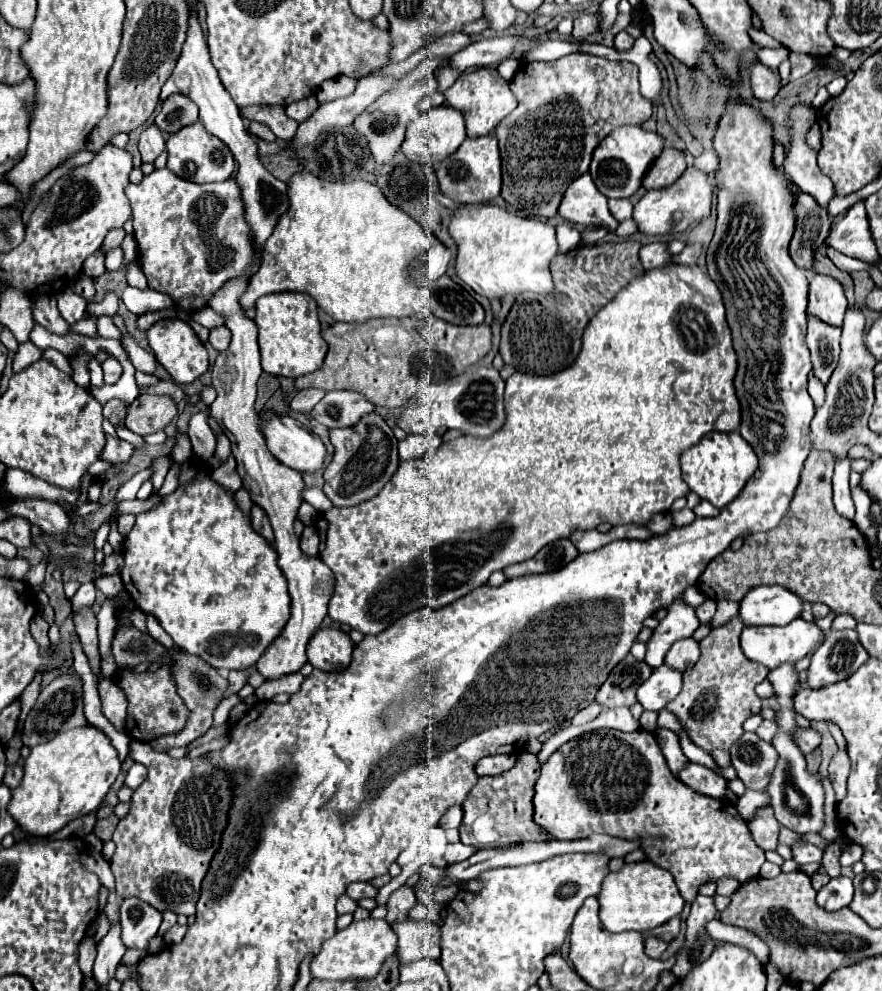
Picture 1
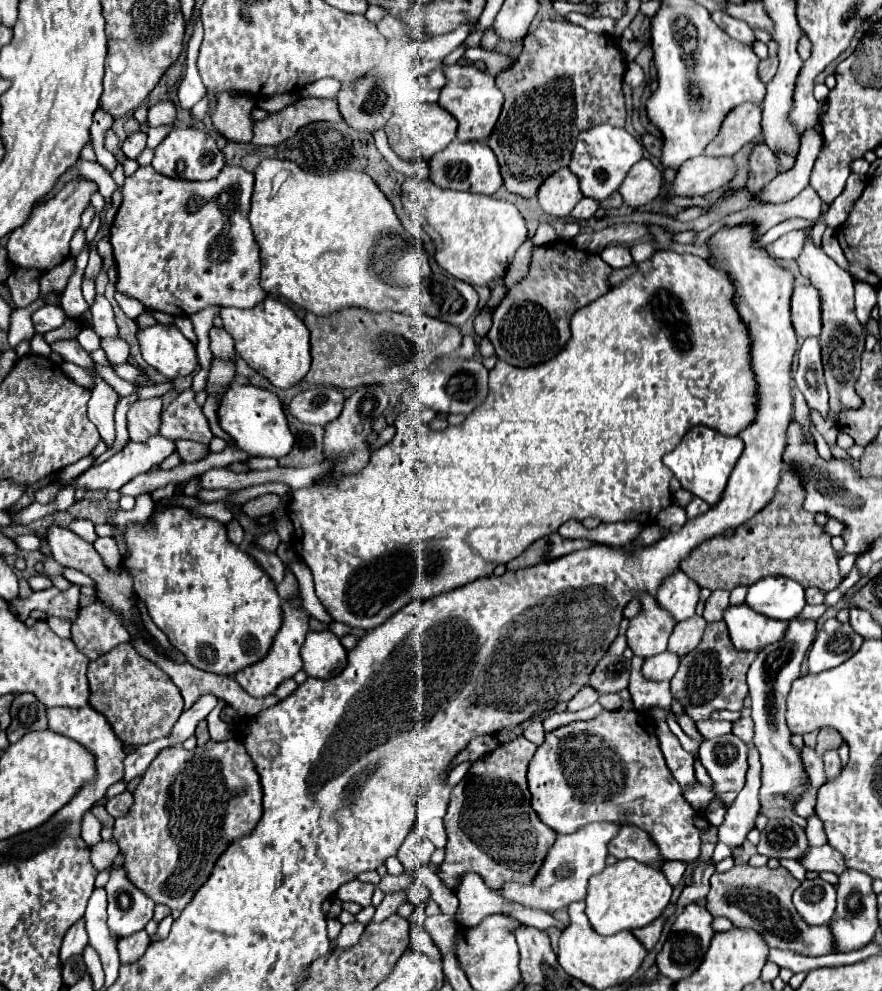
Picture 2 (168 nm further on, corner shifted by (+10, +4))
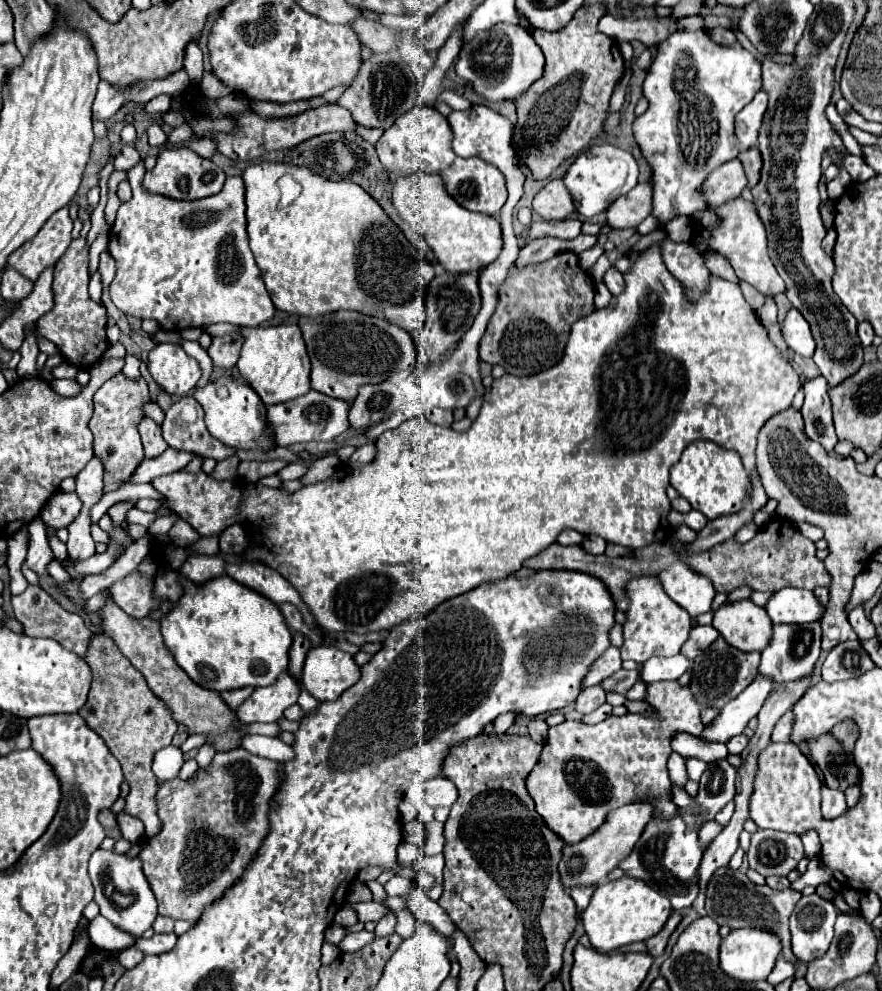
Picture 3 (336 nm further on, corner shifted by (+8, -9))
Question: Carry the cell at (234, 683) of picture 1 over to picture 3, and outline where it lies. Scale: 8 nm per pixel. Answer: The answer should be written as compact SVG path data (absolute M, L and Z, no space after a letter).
M165 747L161 751L155 753L155 759L153 759L153 773L159 781L167 781L167 779L173 779L179 775L179 769L183 765L183 751L181 747Z

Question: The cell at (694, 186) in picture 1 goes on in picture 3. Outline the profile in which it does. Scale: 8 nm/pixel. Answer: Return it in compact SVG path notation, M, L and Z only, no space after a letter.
M731 159L707 175L701 193L705 201L715 207L731 199L737 199L745 187L747 187L747 177L743 173L743 165L739 159Z

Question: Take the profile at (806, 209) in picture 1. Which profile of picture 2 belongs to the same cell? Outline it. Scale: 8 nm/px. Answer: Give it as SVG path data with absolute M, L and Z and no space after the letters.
M765 142L755 144L753 152L749 154L749 178L747 178L747 190L757 194L765 184L769 184L775 174L779 174L779 164L771 148L767 148Z

